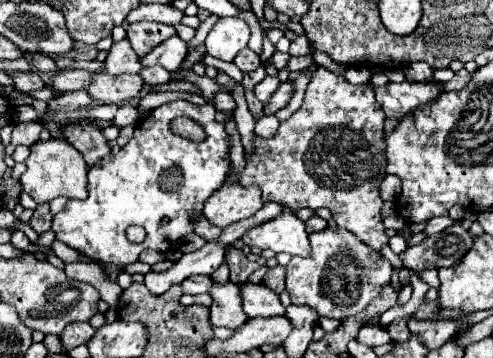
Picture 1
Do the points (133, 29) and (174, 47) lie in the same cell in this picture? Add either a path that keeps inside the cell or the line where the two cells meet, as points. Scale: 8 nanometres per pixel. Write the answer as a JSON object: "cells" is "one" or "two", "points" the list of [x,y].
{"cells":"two","points":[[139,57],[145,56],[152,48],[161,44],[164,40],[177,35]]}

